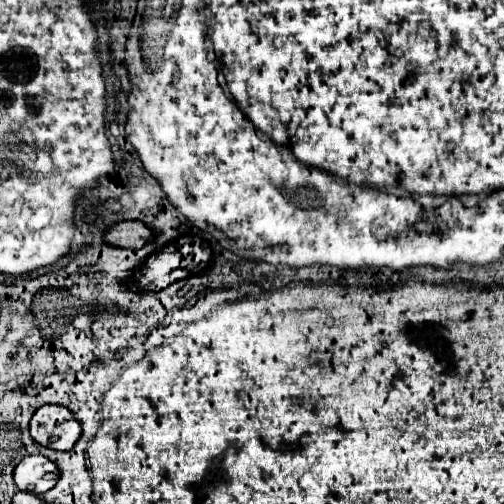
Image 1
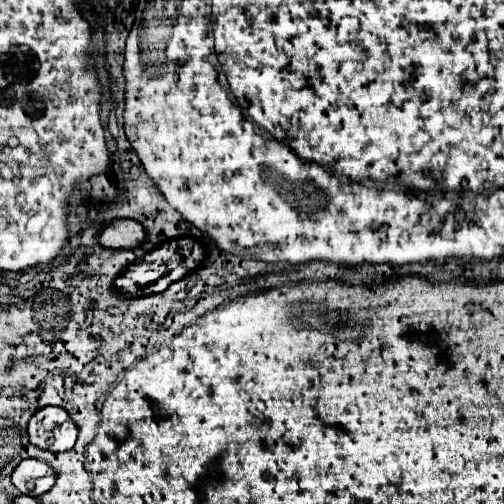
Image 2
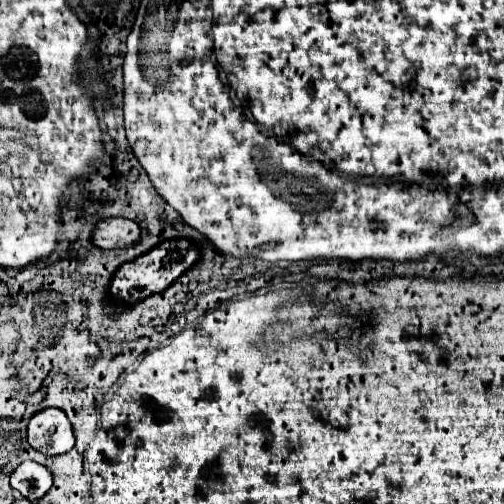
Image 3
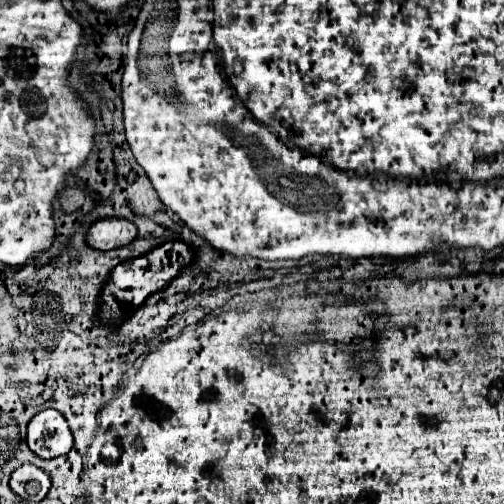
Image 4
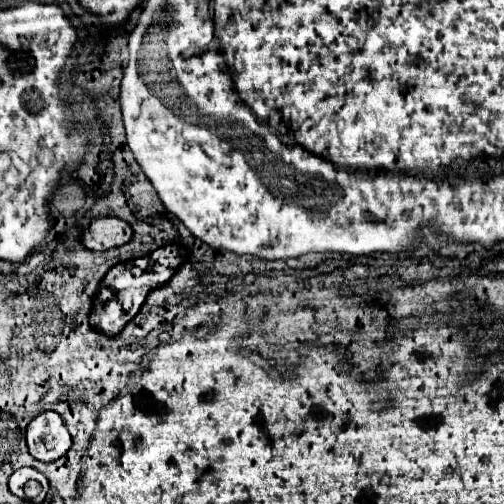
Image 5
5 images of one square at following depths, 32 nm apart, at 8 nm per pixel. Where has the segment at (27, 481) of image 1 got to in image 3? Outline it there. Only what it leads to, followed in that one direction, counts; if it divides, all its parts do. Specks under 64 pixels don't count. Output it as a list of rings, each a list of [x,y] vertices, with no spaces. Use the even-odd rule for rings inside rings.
[[[26,460],[12,472],[10,486],[14,490],[18,490],[24,498],[36,502],[52,488],[52,474],[48,472],[48,468],[36,464],[32,460]],[[30,486],[34,486],[32,492],[30,492]]]

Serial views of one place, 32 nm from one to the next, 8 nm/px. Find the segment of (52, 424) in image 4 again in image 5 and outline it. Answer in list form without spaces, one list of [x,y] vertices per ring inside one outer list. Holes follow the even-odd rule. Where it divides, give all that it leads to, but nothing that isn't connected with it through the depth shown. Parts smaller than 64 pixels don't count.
[[[52,410],[42,412],[28,424],[26,442],[30,456],[40,462],[54,462],[72,446],[72,438],[62,418]]]

